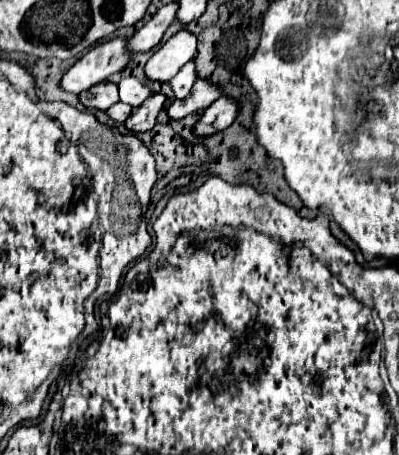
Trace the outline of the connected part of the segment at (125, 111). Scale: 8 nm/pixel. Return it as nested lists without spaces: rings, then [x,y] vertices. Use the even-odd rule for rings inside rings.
[[[121,103],[113,105],[113,107],[107,111],[107,115],[109,115],[113,121],[117,121],[117,123],[123,123],[125,117],[129,117],[129,113],[131,113],[131,107],[129,107],[129,105],[121,105]]]

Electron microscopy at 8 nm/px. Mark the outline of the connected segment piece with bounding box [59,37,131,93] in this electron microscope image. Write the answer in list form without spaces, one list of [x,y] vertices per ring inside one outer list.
[[[115,37],[87,51],[79,61],[75,61],[59,81],[59,87],[69,93],[81,93],[109,75],[119,73],[131,63],[131,55],[125,51],[127,39]]]

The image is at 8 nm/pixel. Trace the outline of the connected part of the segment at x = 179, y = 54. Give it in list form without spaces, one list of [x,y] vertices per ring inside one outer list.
[[[181,29],[177,35],[173,35],[163,47],[159,47],[153,57],[145,63],[143,71],[147,79],[165,83],[171,77],[177,75],[177,71],[195,57],[197,51],[197,37],[193,37],[189,31]]]

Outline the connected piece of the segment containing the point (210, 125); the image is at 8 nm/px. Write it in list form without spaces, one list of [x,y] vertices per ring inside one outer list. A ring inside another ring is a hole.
[[[219,97],[213,101],[201,115],[201,119],[193,125],[193,133],[197,137],[209,137],[227,129],[237,117],[237,103],[229,97]]]

